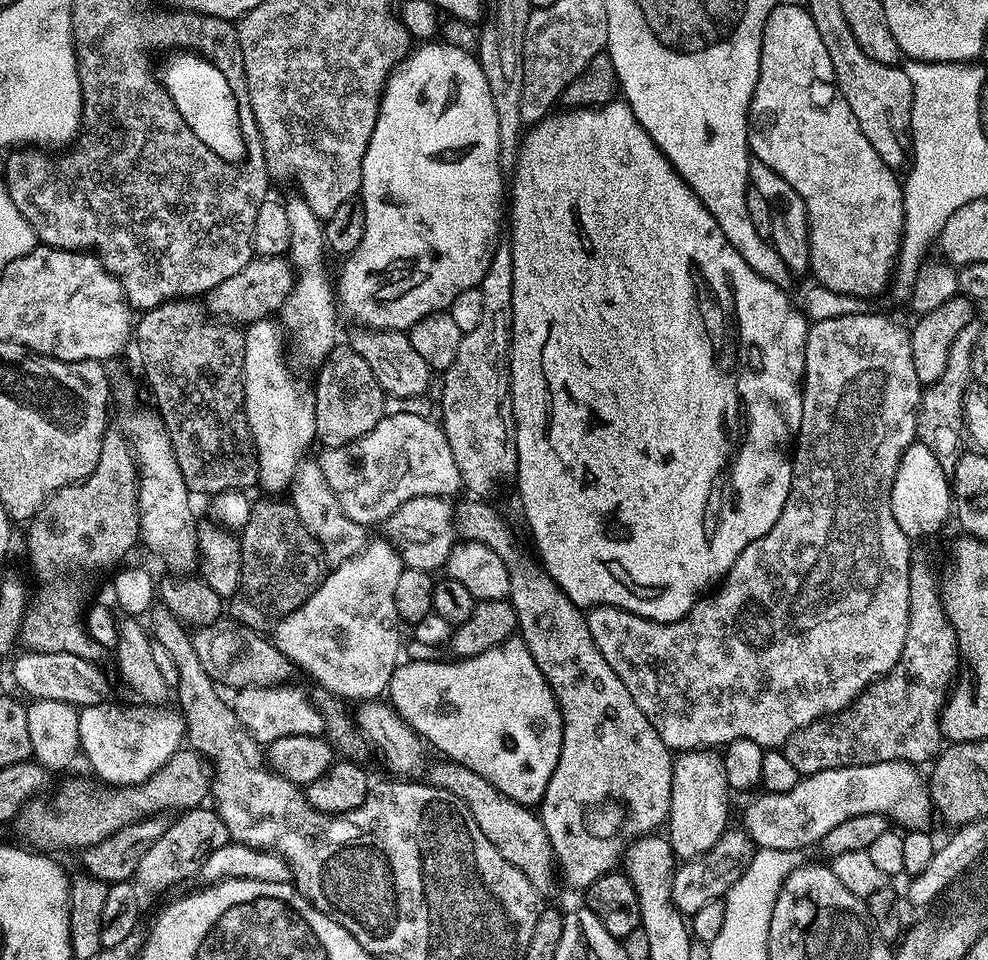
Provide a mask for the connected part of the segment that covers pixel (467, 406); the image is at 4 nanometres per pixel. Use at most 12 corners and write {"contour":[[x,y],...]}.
{"contour":[[512,241],[479,286],[482,319],[442,373],[460,482],[516,471]]}

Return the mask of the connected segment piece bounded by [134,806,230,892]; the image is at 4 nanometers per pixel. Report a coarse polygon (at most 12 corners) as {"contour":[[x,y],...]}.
{"contour":[[211,807],[190,808],[142,854],[134,880],[162,892],[230,842]]}

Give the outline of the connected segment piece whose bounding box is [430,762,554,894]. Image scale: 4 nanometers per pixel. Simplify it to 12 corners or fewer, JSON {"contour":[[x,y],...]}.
{"contour":[[461,764],[431,783],[461,800],[478,830],[537,892],[554,857],[539,815]]}

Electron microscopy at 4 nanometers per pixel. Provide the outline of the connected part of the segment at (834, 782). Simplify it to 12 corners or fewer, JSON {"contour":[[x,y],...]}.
{"contour":[[904,760],[822,770],[744,808],[756,848],[811,849],[838,822],[930,816]]}

